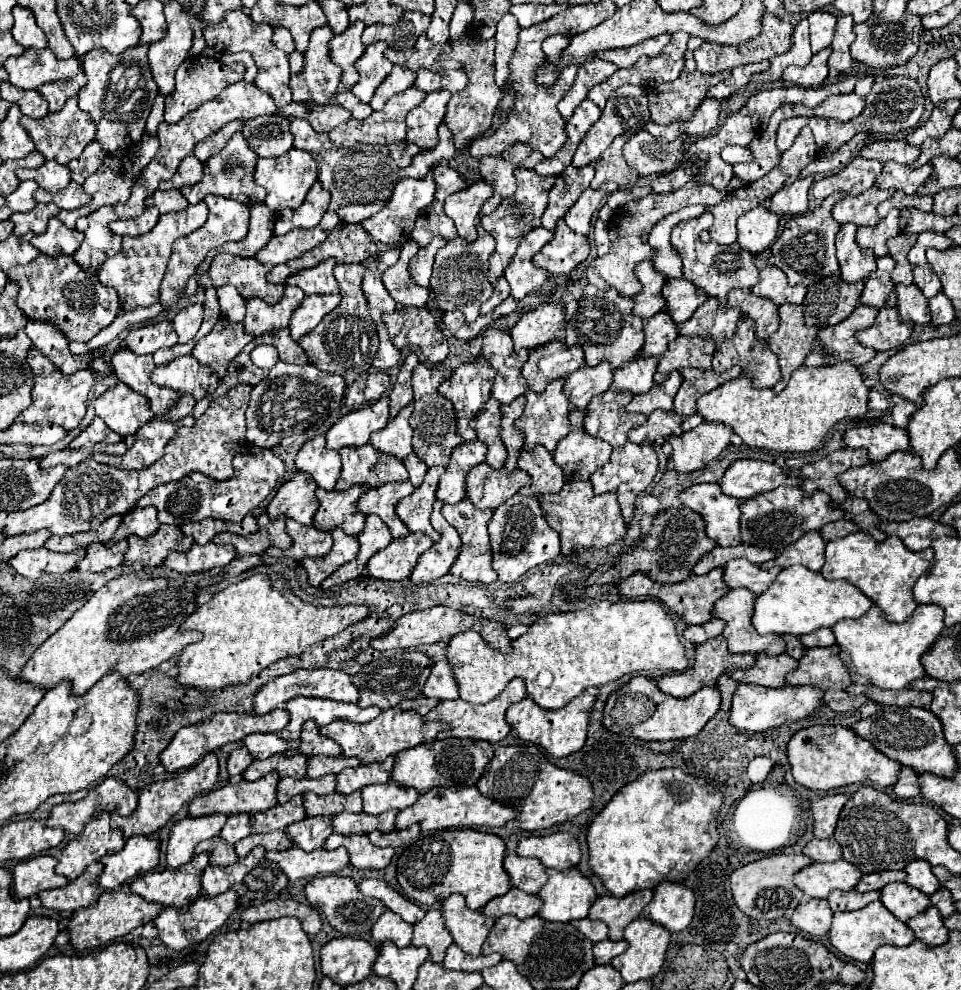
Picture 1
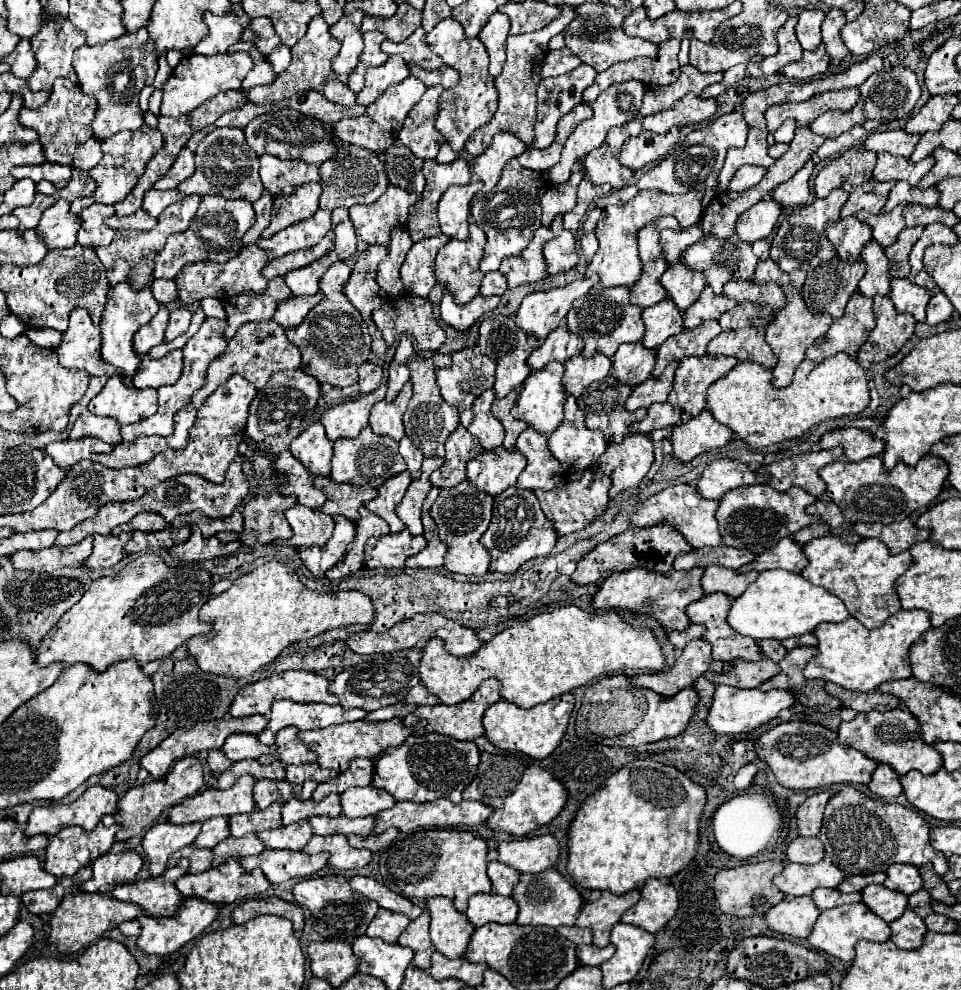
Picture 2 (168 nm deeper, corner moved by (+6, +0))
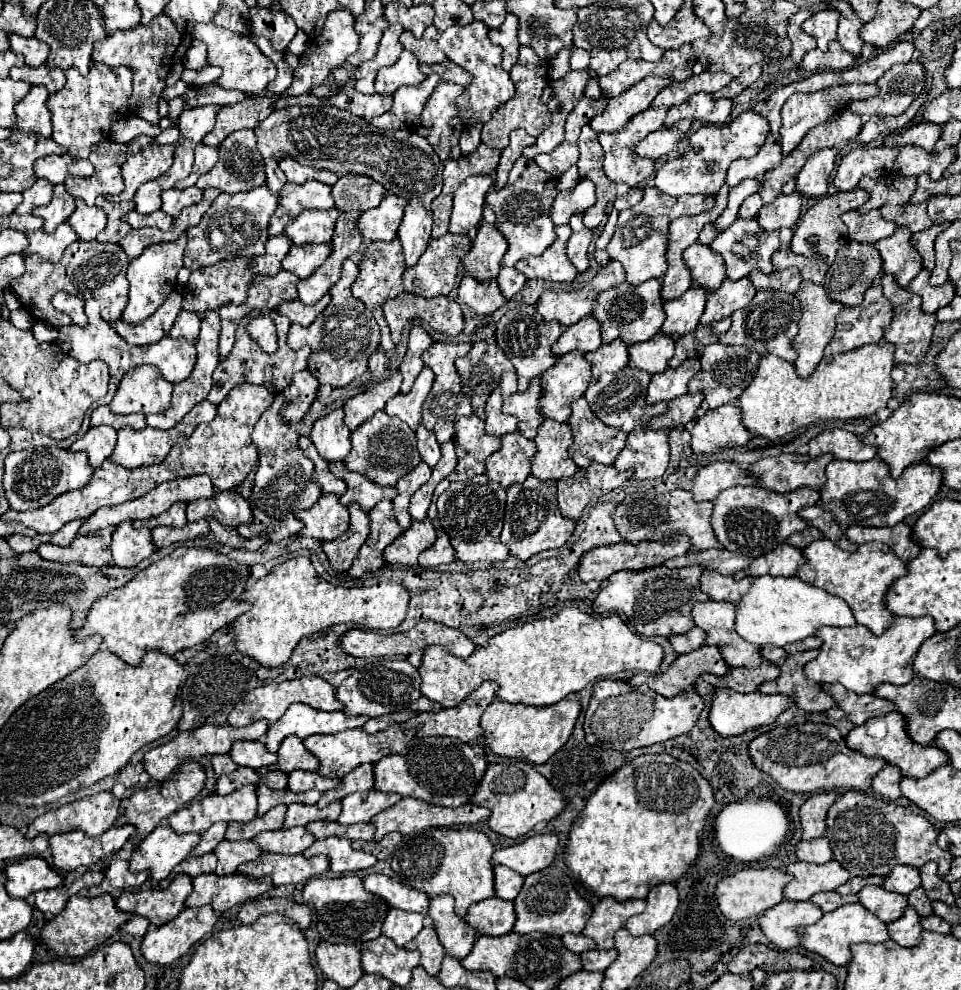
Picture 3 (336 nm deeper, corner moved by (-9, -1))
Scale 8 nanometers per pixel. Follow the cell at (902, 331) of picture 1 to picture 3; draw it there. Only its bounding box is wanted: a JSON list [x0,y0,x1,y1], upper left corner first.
[881,275,937,365]

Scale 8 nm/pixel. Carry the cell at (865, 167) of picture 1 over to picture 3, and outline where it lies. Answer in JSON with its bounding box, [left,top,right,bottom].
[835,147,899,191]

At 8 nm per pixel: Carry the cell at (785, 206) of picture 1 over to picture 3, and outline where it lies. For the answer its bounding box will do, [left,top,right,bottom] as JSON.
[795,149,837,199]

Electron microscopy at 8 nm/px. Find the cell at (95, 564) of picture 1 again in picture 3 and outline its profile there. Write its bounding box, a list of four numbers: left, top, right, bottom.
[111,521,155,567]

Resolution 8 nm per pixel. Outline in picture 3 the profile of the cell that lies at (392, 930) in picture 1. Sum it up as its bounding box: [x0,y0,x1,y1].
[383,909,425,947]

